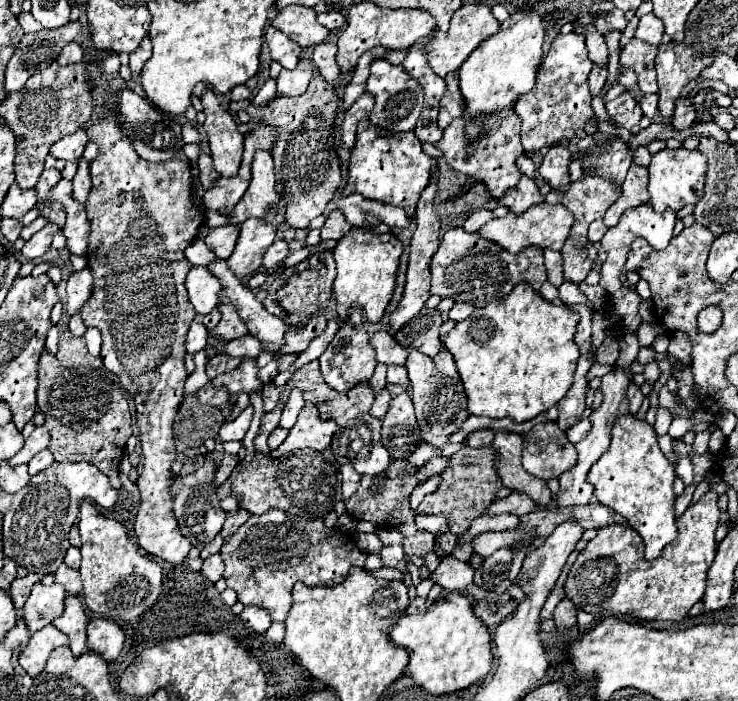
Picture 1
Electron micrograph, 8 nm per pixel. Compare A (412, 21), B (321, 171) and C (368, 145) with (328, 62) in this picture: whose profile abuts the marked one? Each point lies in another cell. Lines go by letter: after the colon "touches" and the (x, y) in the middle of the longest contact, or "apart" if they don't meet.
A: touches (338, 63)
B: touches (323, 77)
C: apart

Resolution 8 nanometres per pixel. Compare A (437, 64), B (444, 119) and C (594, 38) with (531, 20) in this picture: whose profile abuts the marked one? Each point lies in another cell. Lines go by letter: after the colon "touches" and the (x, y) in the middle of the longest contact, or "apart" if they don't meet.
A: touches (478, 45)
B: touches (461, 93)
C: apart

